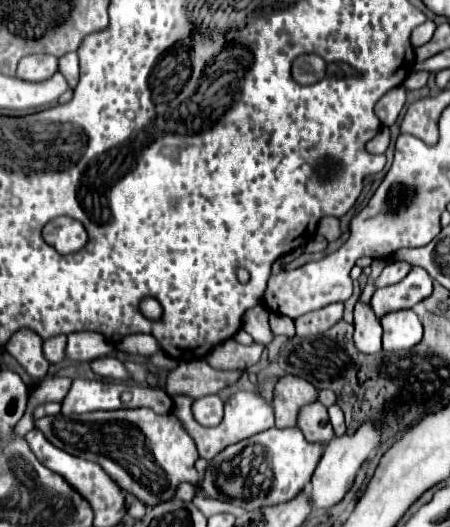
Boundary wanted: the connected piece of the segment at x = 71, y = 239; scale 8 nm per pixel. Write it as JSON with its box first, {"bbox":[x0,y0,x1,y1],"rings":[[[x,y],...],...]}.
{"bbox":[43,216,87,254],"rings":[[[61,216],[61,218],[55,218],[45,224],[43,238],[59,254],[71,254],[71,252],[77,252],[85,246],[87,232],[81,222],[69,218],[69,216]]]}

